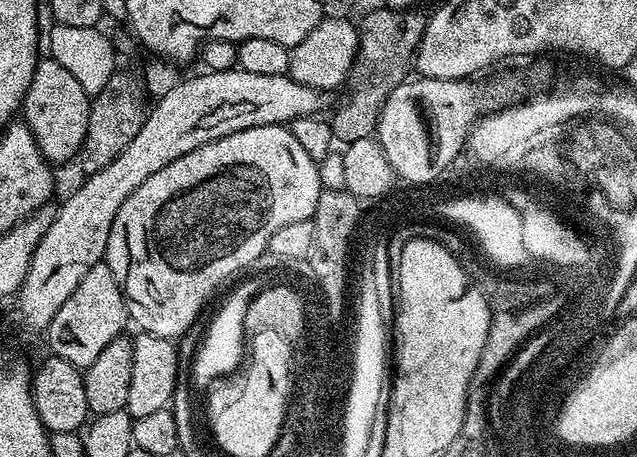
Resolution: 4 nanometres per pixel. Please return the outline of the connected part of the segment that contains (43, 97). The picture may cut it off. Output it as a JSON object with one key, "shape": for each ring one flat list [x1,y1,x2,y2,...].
{"shape":[[51,59,37,60,36,74,24,94,22,117,38,143,40,154,53,166,59,167,83,150,91,110,90,95,82,91,78,79,74,79,62,63]]}

